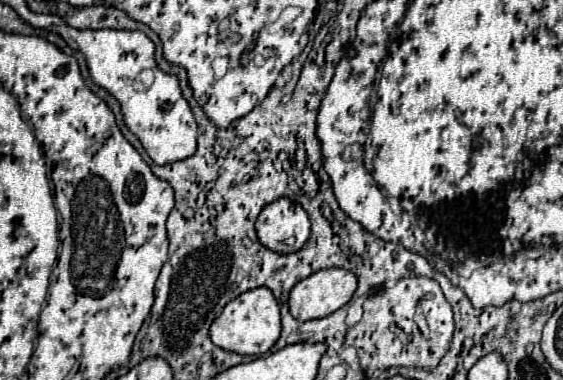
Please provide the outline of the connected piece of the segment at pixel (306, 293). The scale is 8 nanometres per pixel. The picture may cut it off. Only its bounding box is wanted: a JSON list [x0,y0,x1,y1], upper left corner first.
[290,268,356,322]

